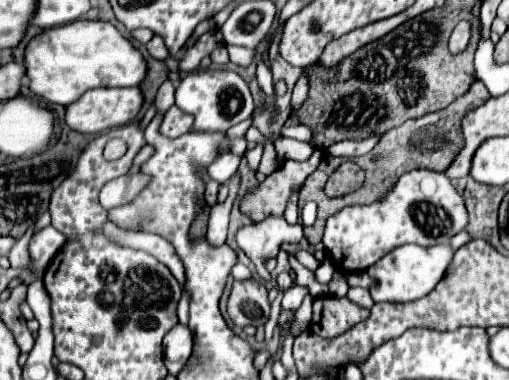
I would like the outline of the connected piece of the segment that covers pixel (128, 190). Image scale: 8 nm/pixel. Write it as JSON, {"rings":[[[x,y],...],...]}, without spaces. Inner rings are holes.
{"rings":[[[140,173],[130,175],[130,177],[118,177],[118,179],[108,181],[100,189],[98,199],[102,201],[104,209],[112,209],[112,207],[118,207],[118,205],[132,201],[144,189],[146,183],[148,183],[148,177],[140,175]]]}

